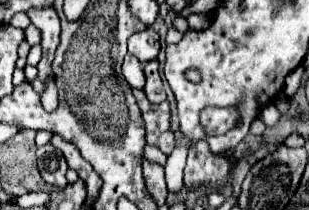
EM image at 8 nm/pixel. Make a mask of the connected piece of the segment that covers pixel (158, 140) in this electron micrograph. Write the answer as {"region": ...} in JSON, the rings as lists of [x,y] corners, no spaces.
{"region":[[[134,90],[136,102],[140,106],[142,118],[146,122],[146,142],[150,146],[160,148],[166,156],[174,150],[174,132],[170,128],[170,104],[162,102],[162,104],[152,104],[148,102],[144,90]]]}

